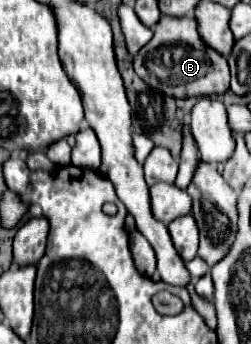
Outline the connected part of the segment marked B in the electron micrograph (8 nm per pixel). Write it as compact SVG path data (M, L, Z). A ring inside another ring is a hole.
M162 17L154 27L154 37L134 55L134 71L146 85L166 93L168 97L198 97L198 95L222 95L230 87L228 63L222 55L202 43L196 31L196 19L186 17Z

